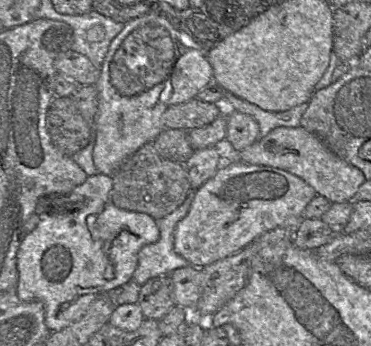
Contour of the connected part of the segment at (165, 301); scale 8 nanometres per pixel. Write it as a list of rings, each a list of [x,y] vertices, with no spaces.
[[[160,275],[144,283],[139,291],[137,304],[144,319],[163,318],[175,306],[171,276]]]

